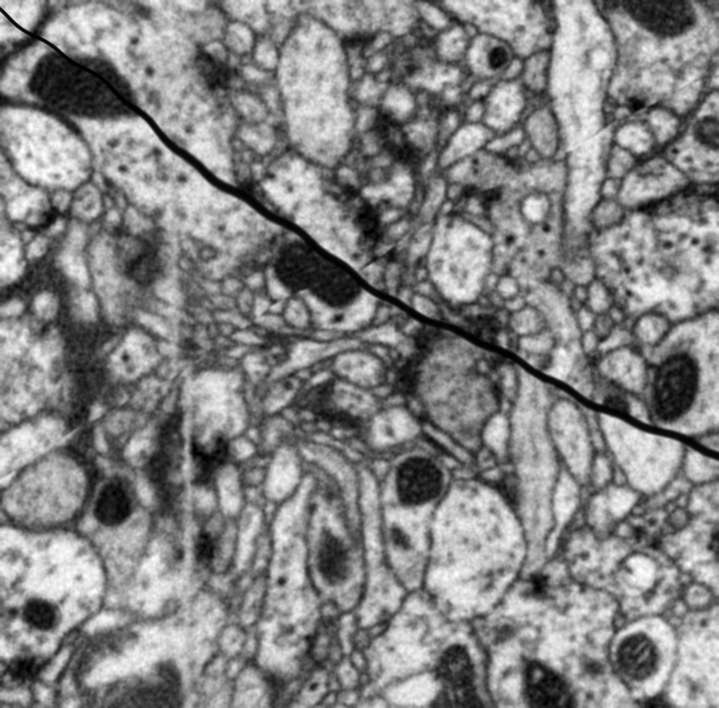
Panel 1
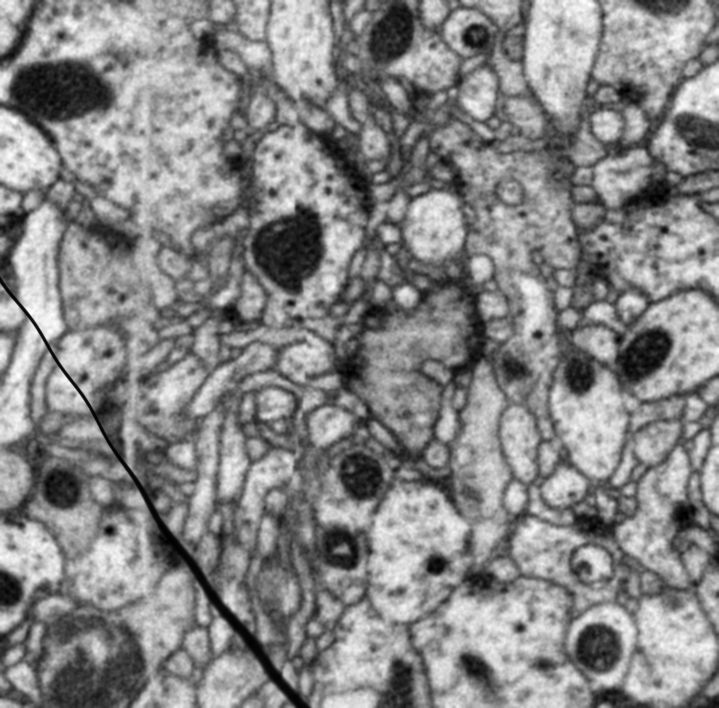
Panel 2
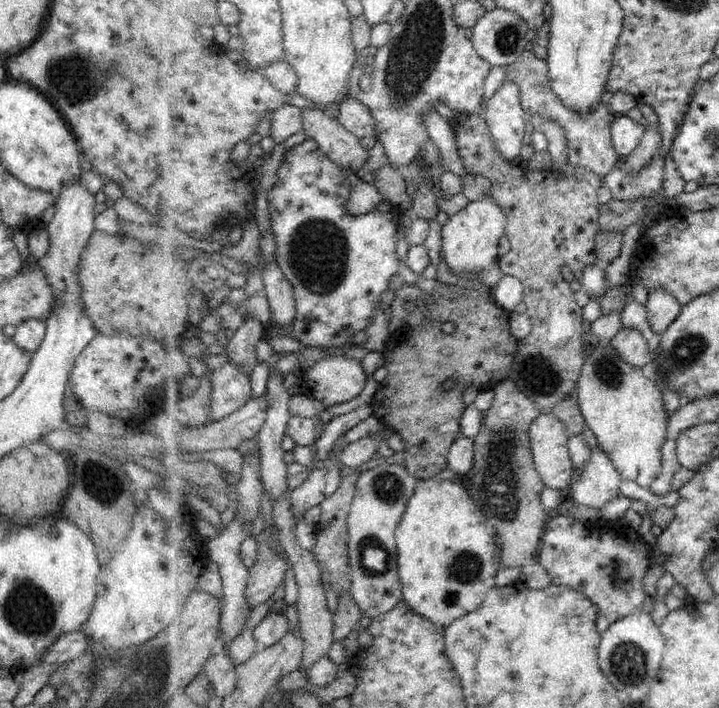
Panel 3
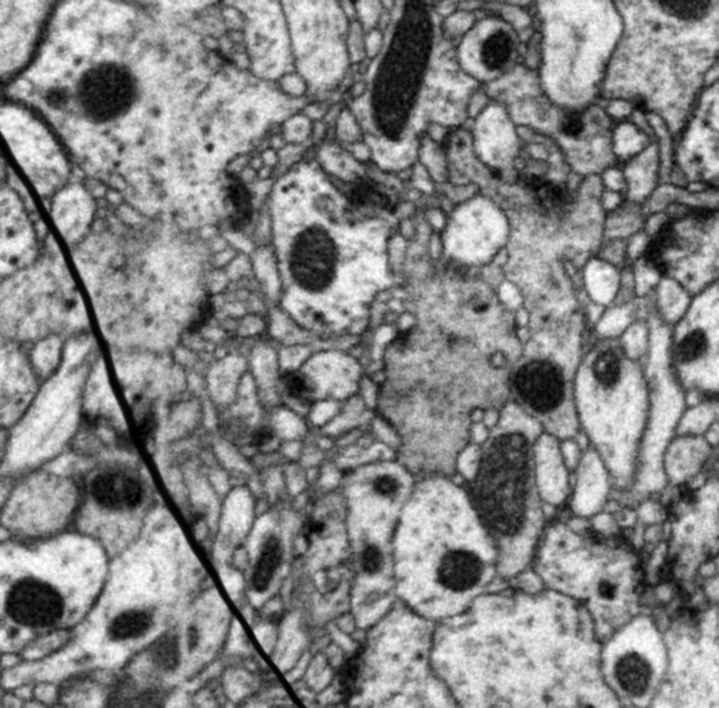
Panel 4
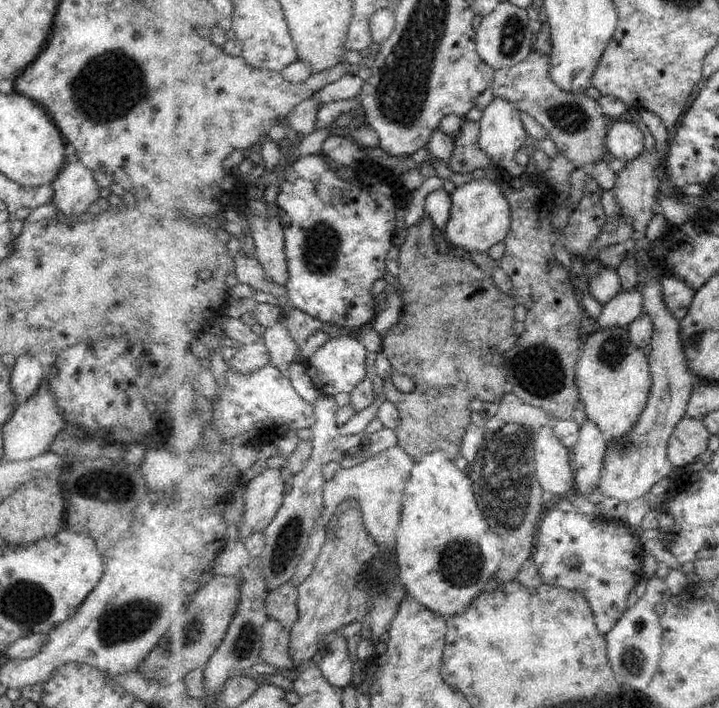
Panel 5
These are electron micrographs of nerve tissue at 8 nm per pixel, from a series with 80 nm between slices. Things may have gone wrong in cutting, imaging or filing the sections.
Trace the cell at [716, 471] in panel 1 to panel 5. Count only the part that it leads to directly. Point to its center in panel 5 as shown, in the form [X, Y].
[692, 438]

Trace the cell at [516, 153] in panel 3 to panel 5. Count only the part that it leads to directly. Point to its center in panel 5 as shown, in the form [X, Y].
[502, 132]

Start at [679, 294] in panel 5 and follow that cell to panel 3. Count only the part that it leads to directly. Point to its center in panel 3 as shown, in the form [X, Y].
[664, 309]

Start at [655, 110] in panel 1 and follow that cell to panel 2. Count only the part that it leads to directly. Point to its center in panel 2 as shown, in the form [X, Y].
[639, 126]

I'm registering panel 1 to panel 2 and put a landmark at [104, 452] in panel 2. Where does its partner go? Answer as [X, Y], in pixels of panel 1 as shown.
[156, 453]

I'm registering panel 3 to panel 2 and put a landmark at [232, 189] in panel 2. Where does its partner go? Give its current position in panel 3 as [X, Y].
[253, 196]

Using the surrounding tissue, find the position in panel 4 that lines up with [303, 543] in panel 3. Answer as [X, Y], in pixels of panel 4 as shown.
[298, 545]

